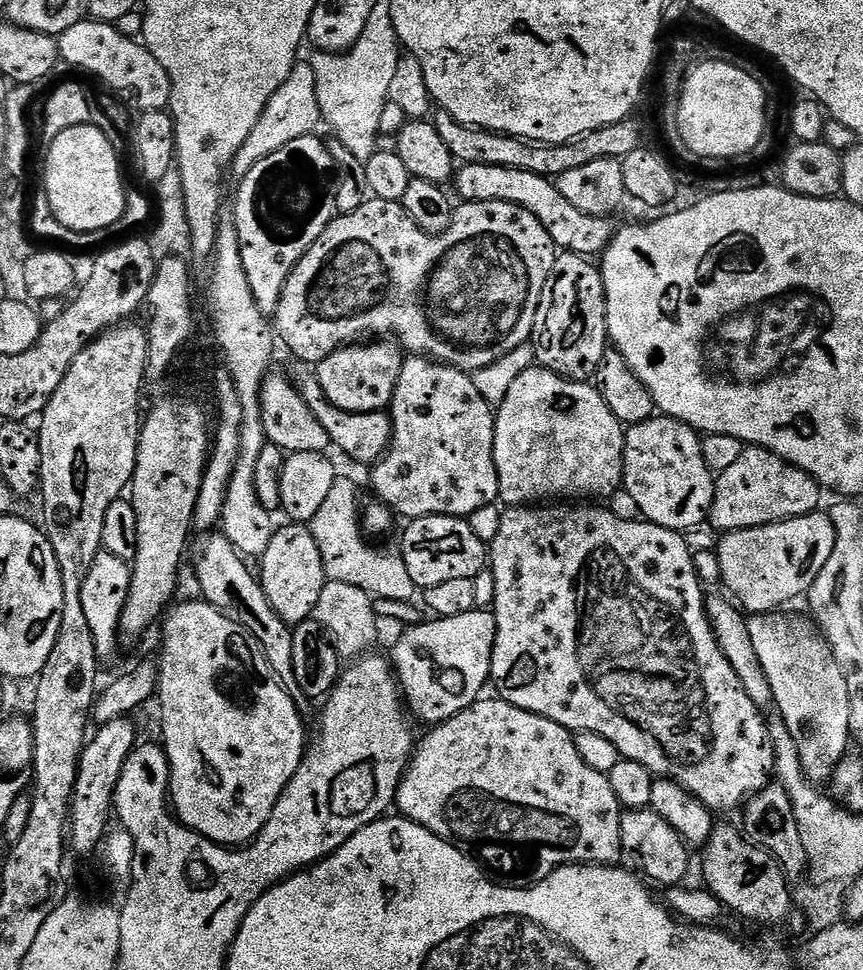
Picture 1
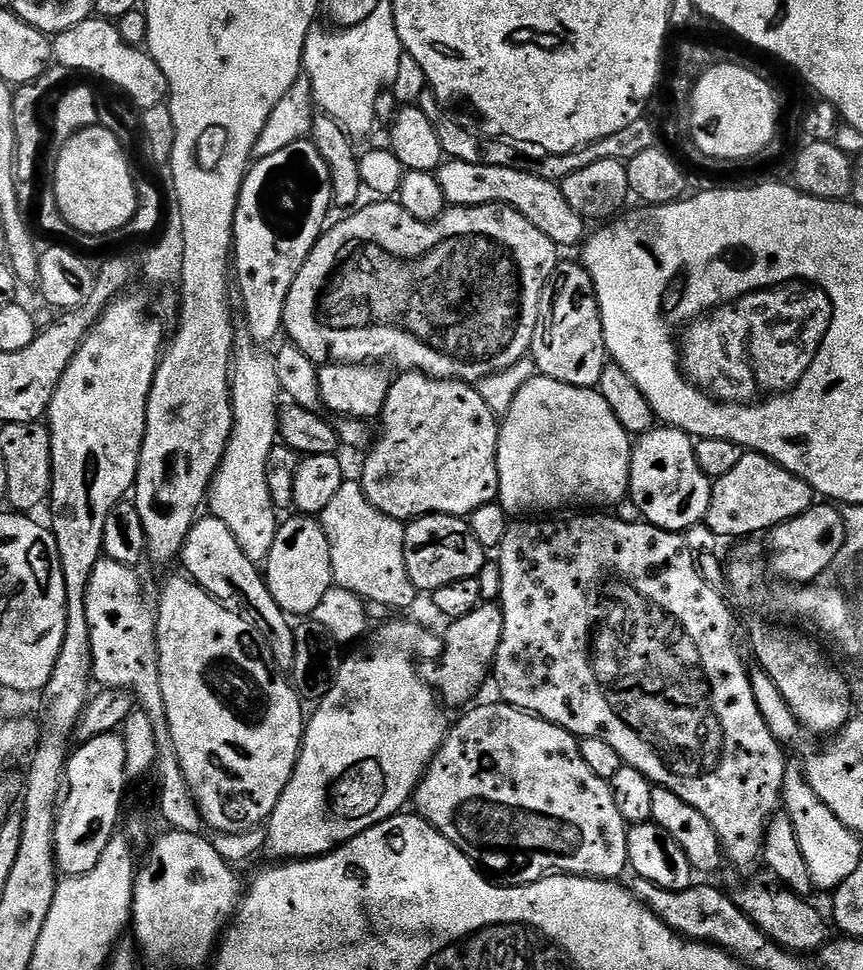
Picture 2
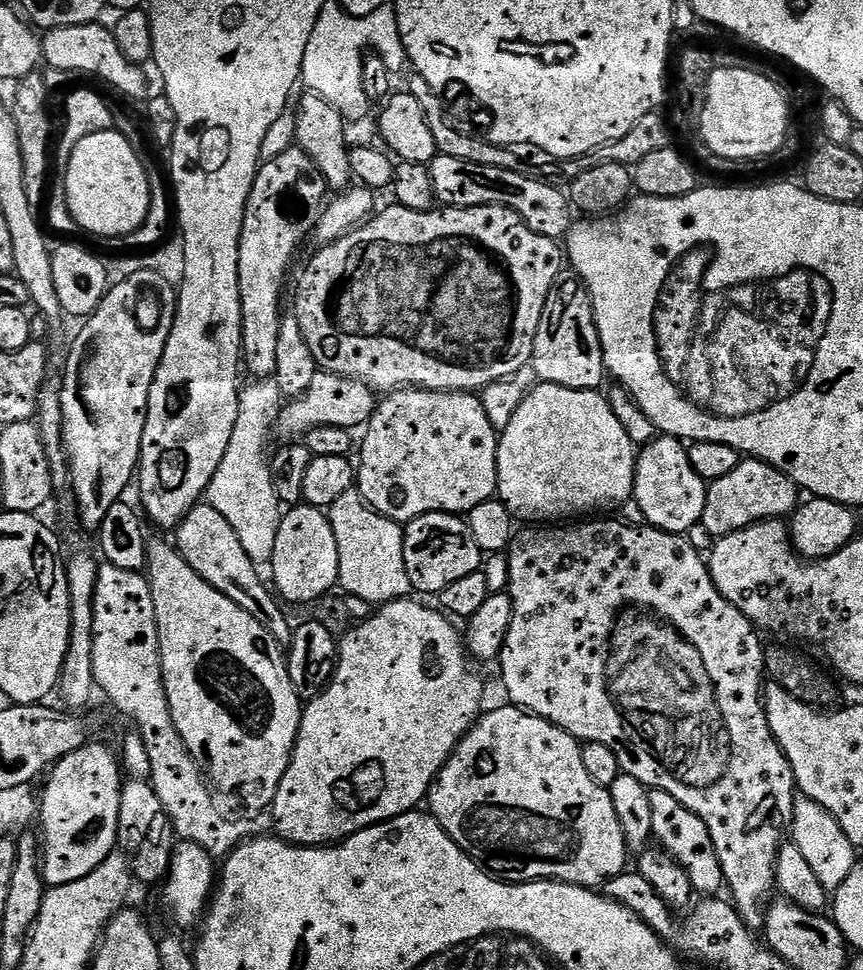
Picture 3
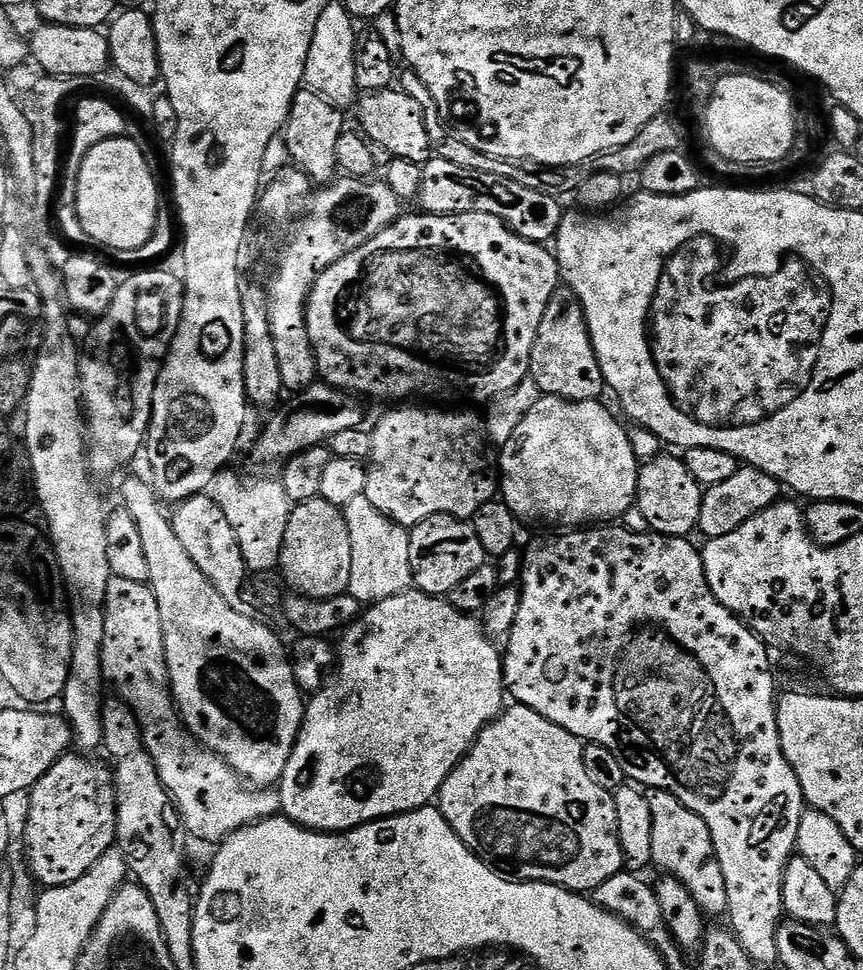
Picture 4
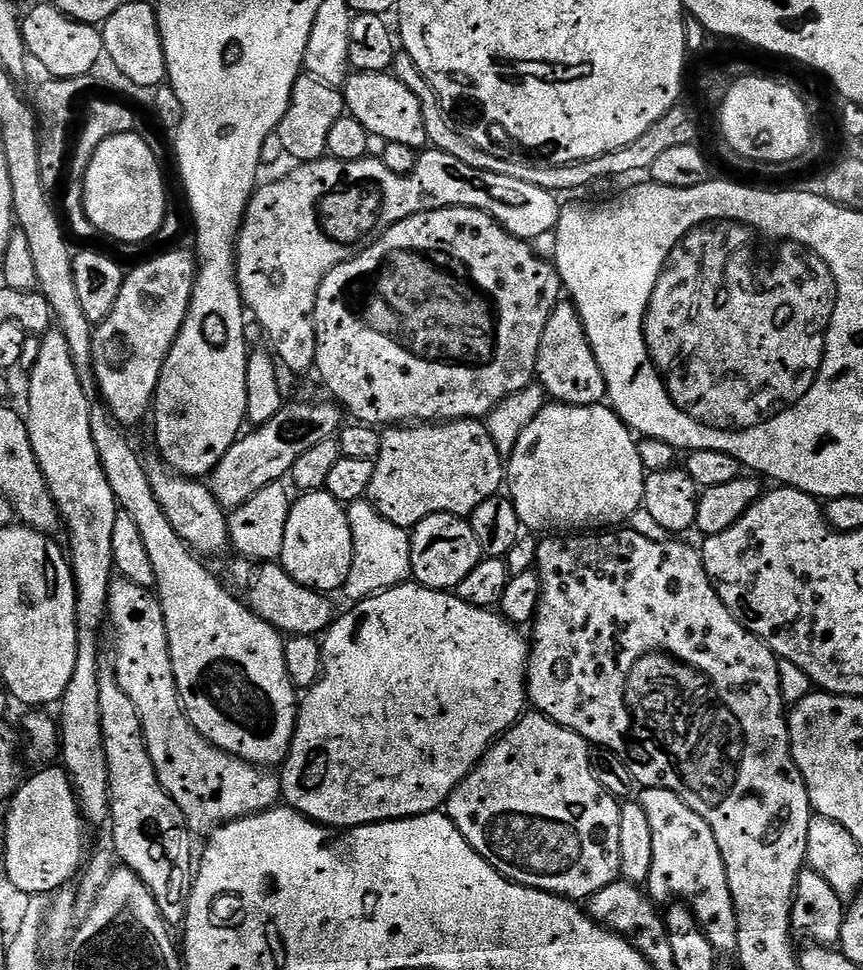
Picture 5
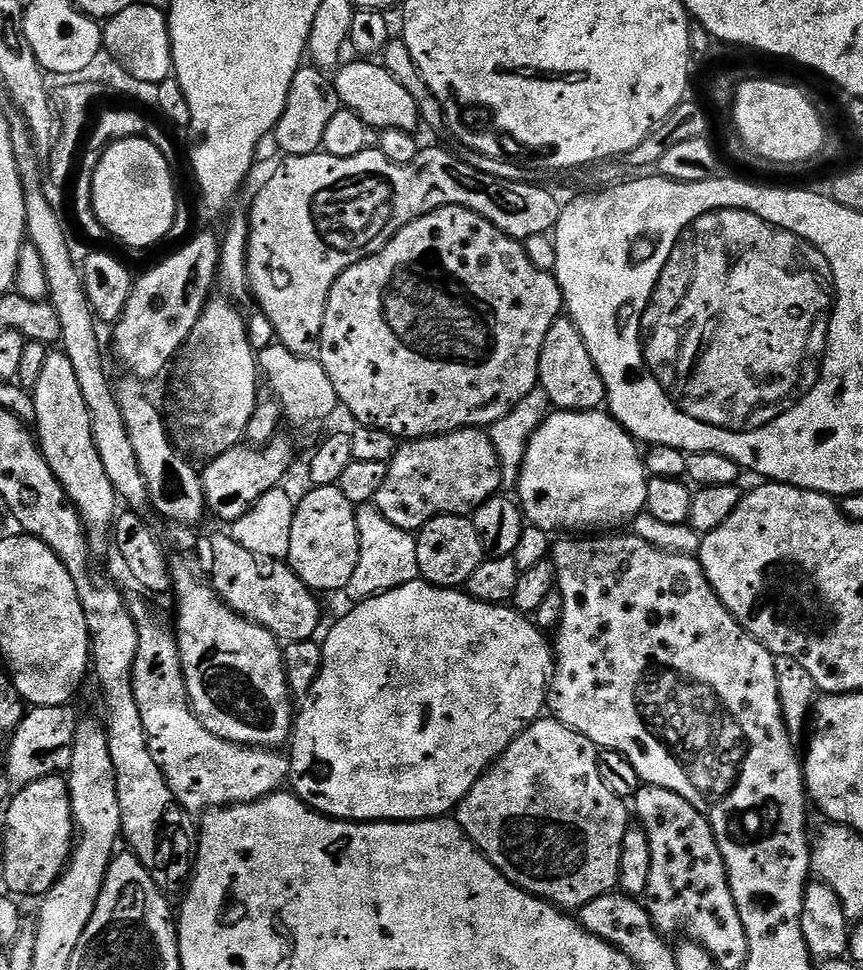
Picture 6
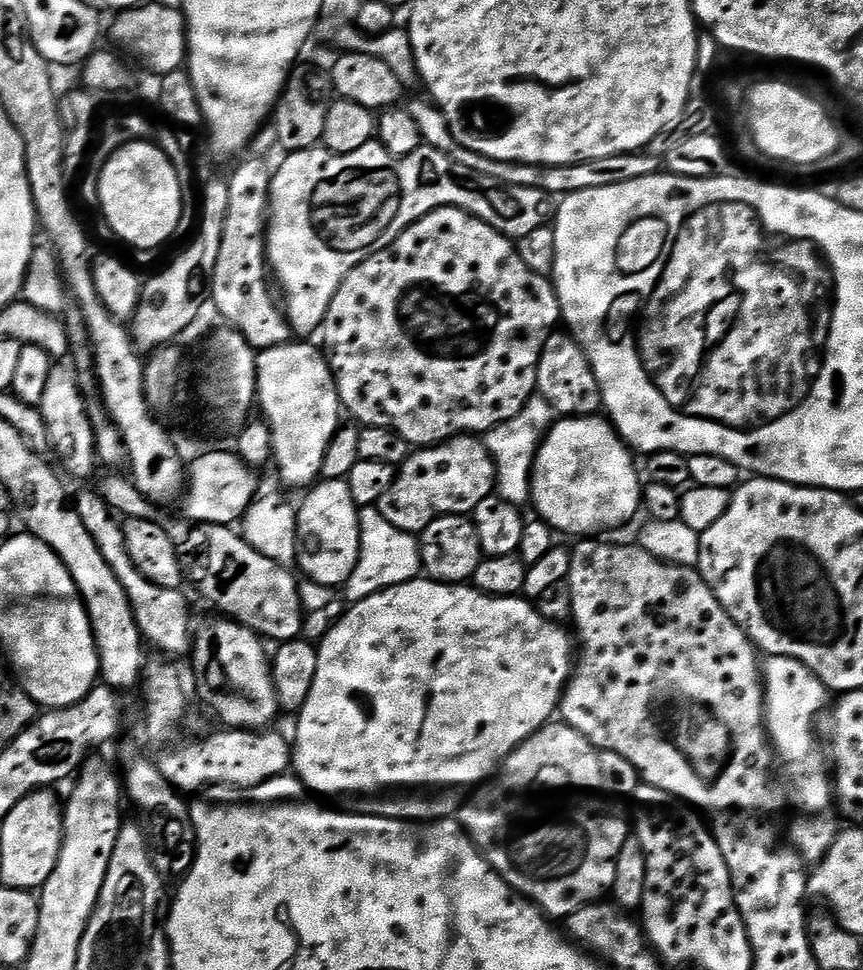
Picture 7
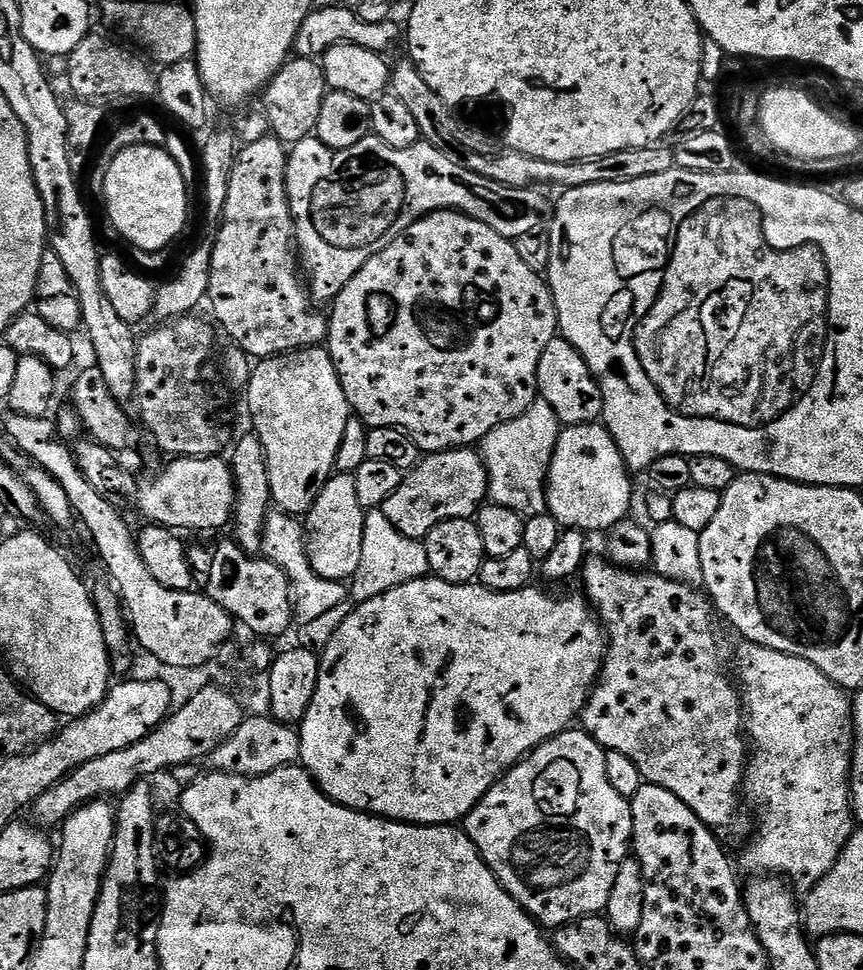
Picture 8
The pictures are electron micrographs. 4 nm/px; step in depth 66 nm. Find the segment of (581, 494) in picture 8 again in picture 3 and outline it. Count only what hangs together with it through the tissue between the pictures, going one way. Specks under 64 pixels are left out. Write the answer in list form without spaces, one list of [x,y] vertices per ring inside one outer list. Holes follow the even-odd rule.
[[[537,383],[526,402],[518,406],[510,426],[499,433],[498,498],[517,521],[568,522],[573,518],[608,514],[611,508],[620,510],[634,496],[638,448],[632,443],[630,434],[622,430],[622,422],[614,418],[607,395],[600,394],[596,390],[570,390],[557,384]]]

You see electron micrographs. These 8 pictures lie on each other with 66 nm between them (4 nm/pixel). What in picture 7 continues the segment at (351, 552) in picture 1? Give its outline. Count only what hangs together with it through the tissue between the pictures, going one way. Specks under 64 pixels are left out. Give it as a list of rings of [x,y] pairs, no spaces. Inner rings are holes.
[[[379,507],[360,509],[360,553],[358,566],[346,585],[349,601],[365,600],[387,588],[402,586],[421,575],[420,541],[411,532],[398,530],[394,522],[382,518]]]

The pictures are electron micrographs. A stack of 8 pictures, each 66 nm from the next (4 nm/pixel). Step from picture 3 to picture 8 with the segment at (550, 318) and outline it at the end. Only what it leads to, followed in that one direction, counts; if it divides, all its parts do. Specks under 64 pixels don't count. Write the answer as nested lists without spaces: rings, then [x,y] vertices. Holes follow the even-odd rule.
[[[557,338],[542,350],[542,362],[538,362],[538,386],[536,387],[539,399],[550,402],[554,414],[558,414],[561,425],[594,424],[603,417],[604,395],[600,383],[590,370],[590,366],[578,354],[578,350],[563,338]]]

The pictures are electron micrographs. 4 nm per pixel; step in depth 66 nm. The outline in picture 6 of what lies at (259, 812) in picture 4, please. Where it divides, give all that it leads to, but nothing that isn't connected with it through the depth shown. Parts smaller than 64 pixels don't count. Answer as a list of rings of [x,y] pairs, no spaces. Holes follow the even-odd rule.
[[[129,599],[128,609],[136,619],[138,630],[138,650],[132,671],[134,698],[138,698],[150,755],[158,770],[162,770],[177,805],[200,814],[229,804],[252,804],[281,791],[292,775],[291,759],[280,750],[251,748],[210,734],[188,703],[175,635],[152,617],[146,601]]]

